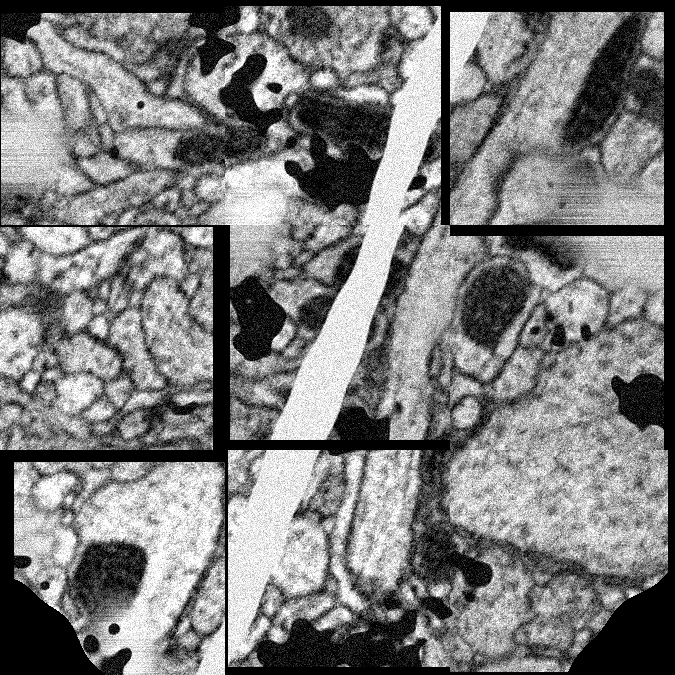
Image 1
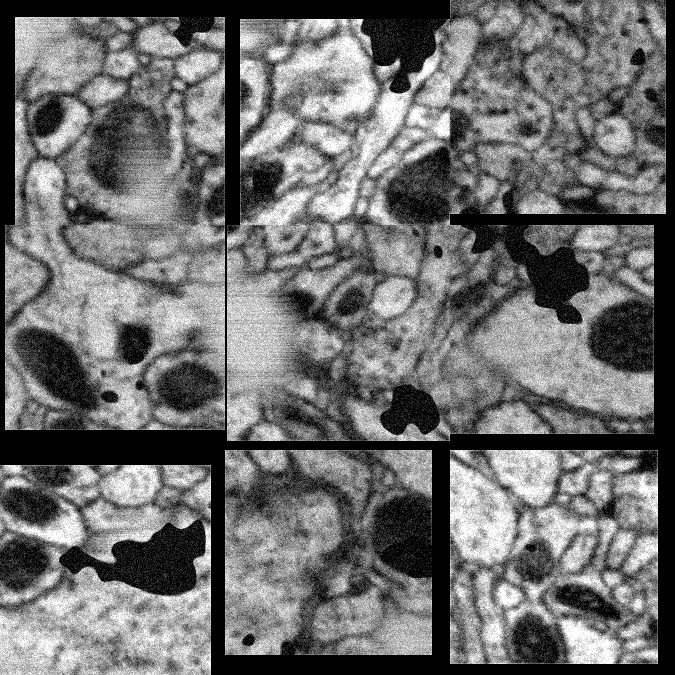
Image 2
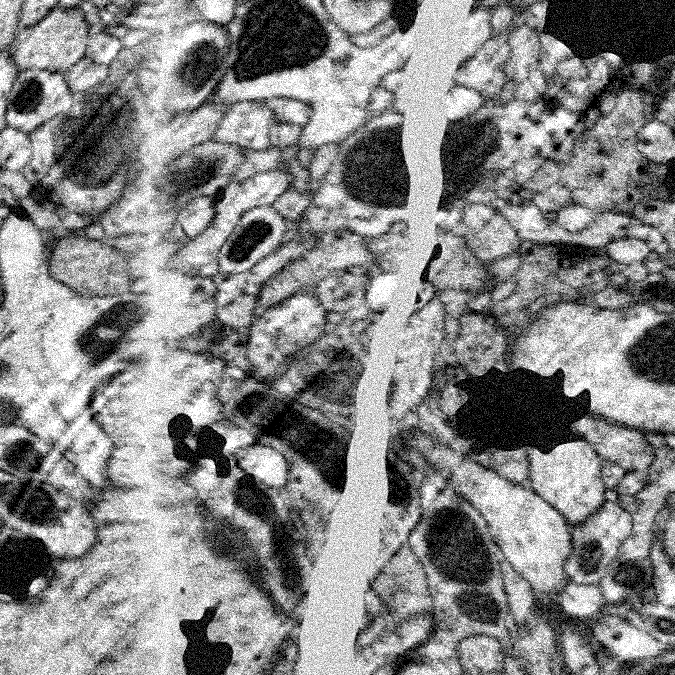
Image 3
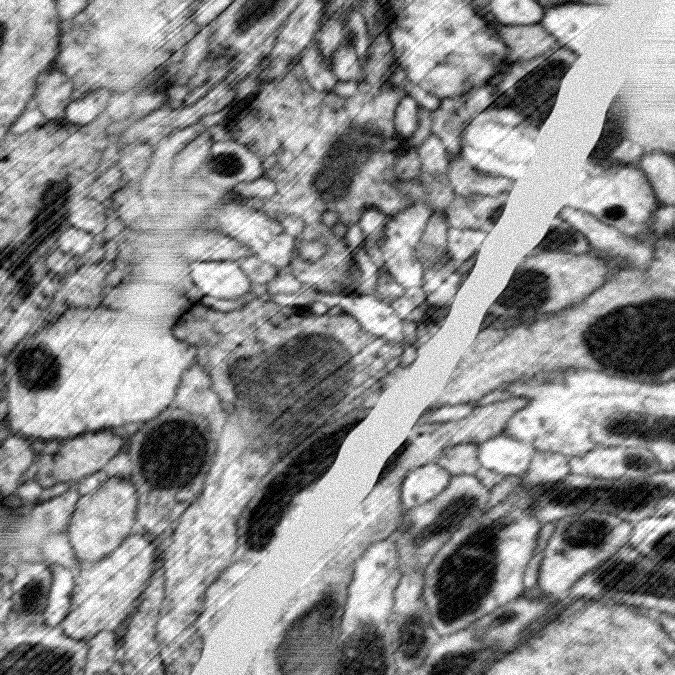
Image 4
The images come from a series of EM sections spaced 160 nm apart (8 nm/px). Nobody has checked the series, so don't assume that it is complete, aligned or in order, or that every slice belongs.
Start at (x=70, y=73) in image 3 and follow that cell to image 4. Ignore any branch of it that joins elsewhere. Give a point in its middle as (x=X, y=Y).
(x=522, y=43)

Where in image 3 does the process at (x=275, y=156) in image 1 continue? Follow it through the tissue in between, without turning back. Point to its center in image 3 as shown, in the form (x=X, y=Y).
(x=195, y=219)

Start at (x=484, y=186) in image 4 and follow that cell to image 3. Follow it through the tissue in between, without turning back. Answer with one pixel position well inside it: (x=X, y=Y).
(x=247, y=123)

